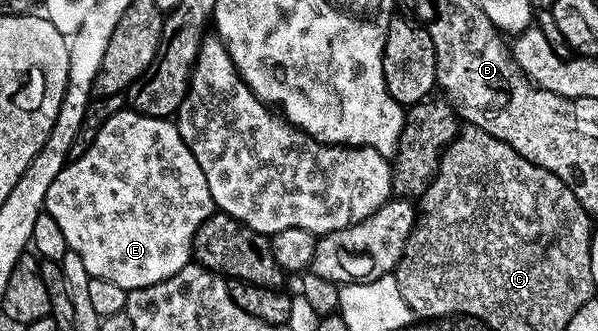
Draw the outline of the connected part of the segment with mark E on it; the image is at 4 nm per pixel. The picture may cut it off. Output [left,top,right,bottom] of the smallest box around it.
[44,108,215,292]

